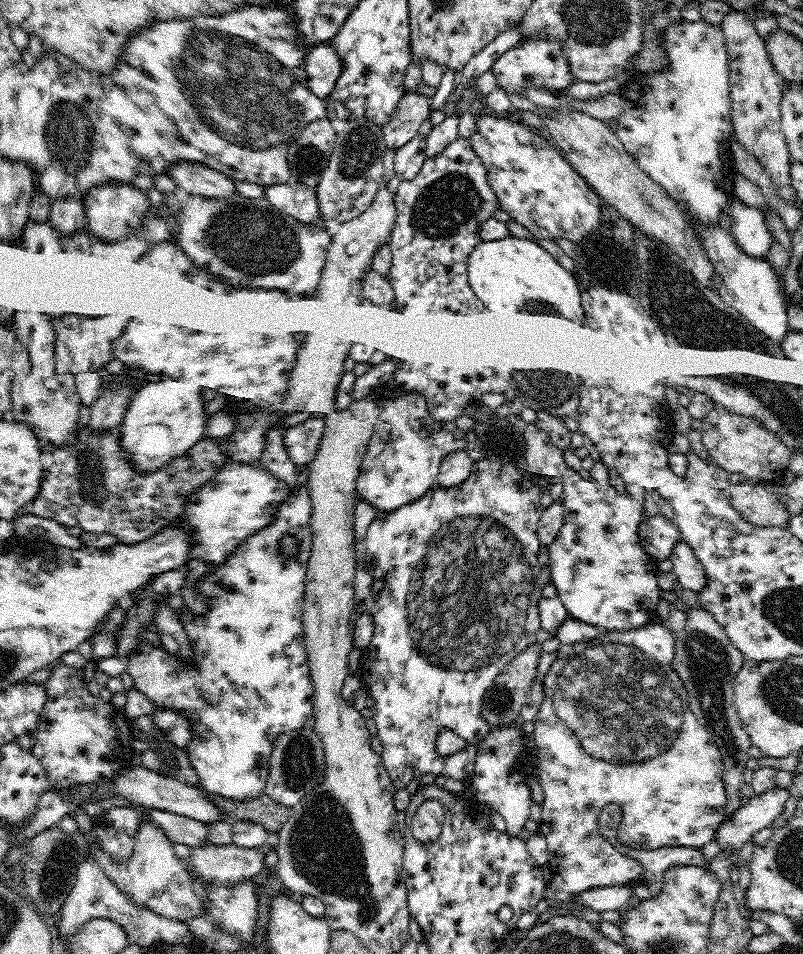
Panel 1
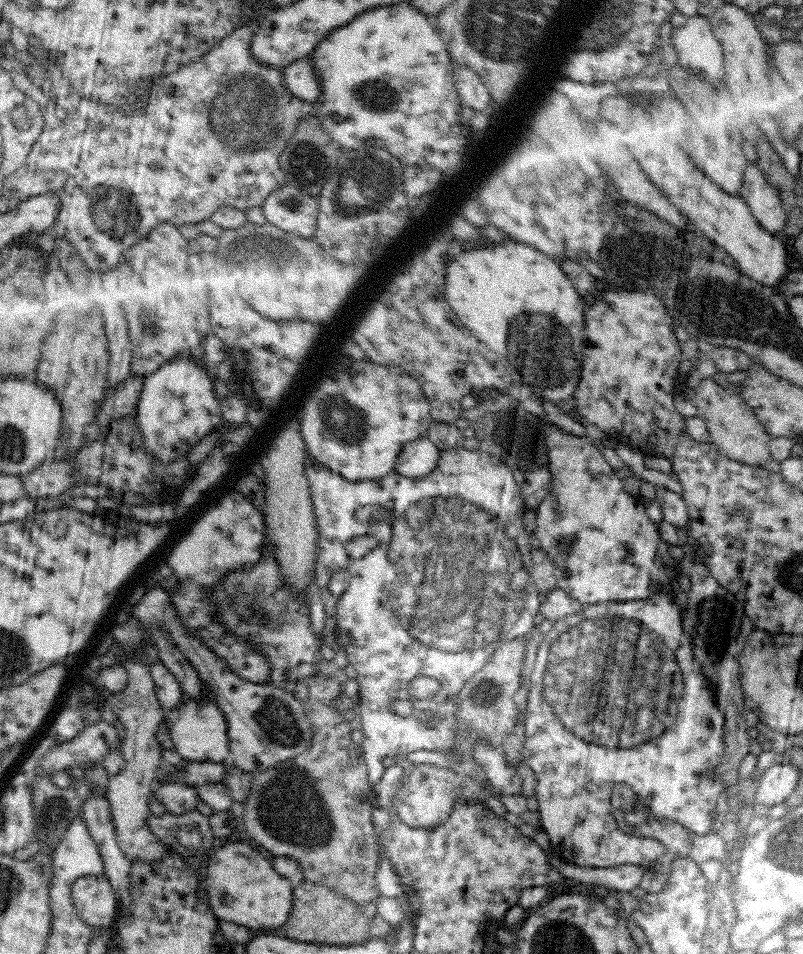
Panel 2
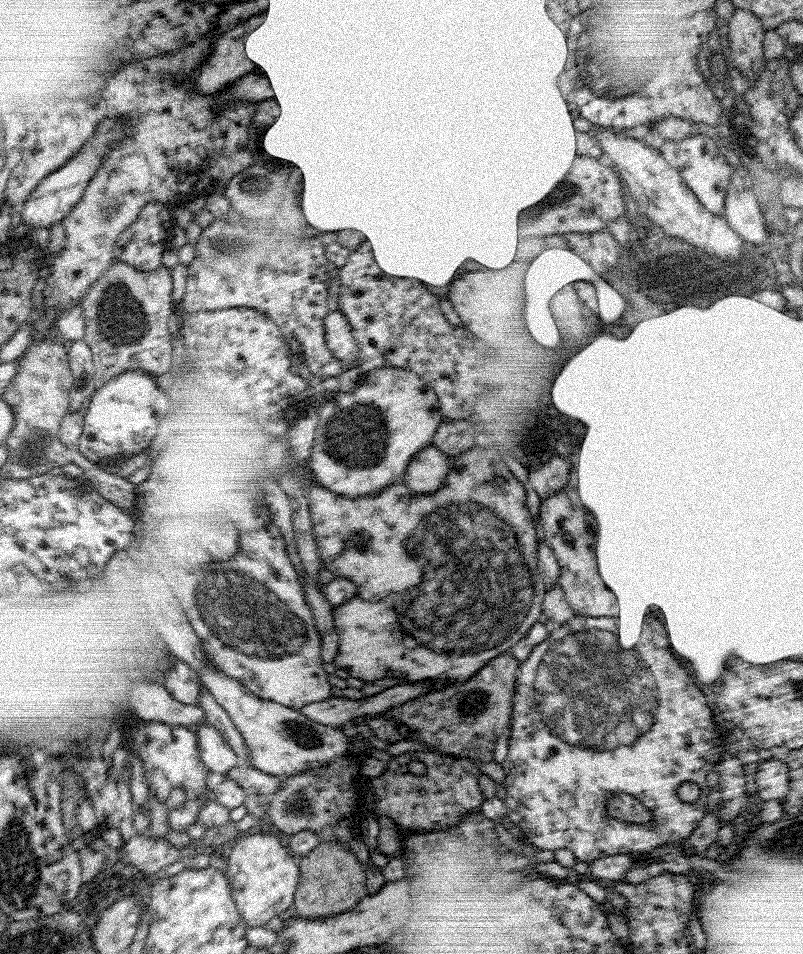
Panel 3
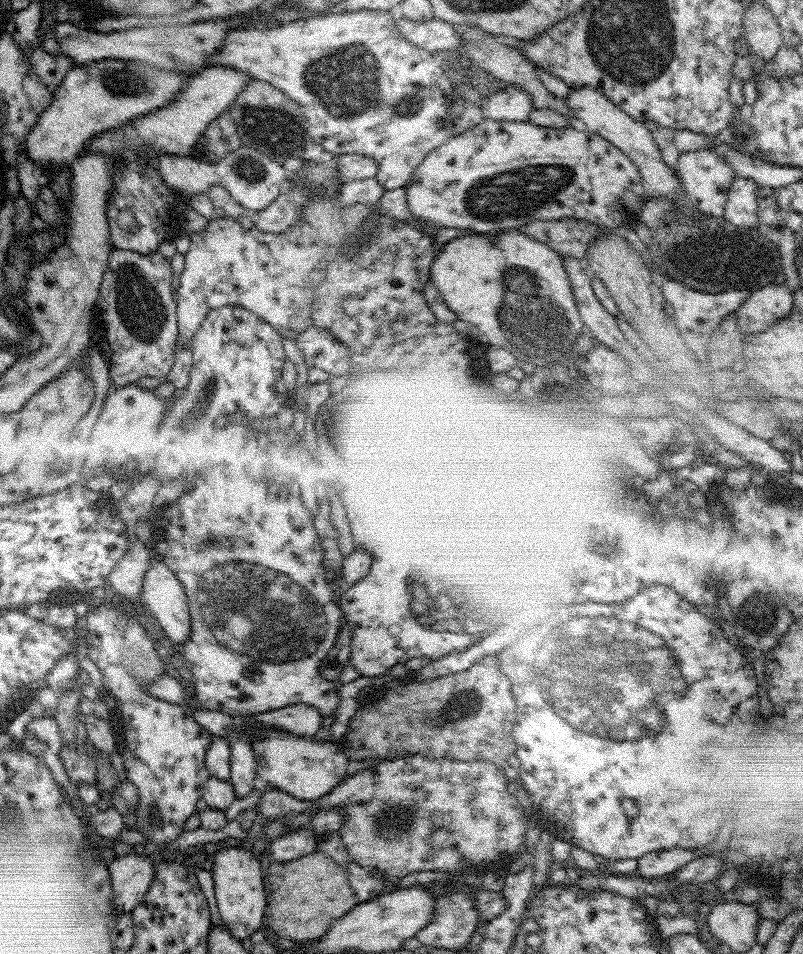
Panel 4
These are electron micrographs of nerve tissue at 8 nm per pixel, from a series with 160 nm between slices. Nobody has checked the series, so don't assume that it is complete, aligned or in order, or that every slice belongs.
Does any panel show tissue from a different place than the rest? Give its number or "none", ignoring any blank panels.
none

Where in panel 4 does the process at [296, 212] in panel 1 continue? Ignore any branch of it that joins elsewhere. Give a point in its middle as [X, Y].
[252, 180]

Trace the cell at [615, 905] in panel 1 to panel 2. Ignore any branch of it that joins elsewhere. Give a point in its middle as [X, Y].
[626, 877]

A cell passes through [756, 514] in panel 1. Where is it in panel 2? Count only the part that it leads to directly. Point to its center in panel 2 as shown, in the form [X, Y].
[733, 427]

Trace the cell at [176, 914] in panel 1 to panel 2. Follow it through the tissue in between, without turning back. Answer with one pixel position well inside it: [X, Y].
[138, 709]

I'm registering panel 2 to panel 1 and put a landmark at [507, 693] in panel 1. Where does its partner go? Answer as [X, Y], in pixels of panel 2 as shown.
[504, 680]

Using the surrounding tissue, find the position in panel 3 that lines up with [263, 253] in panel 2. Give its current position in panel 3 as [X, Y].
[236, 237]

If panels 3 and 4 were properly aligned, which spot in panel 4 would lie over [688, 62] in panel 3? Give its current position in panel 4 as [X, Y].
[704, 76]

